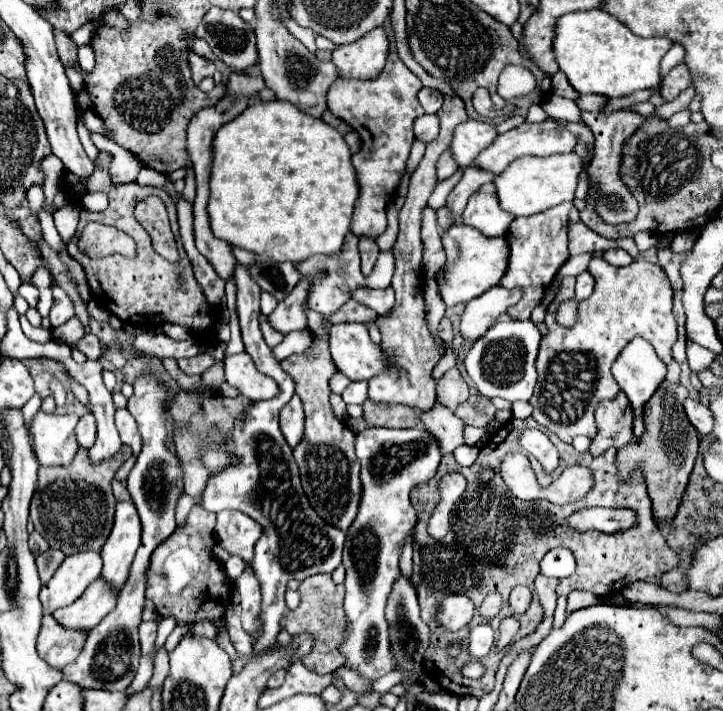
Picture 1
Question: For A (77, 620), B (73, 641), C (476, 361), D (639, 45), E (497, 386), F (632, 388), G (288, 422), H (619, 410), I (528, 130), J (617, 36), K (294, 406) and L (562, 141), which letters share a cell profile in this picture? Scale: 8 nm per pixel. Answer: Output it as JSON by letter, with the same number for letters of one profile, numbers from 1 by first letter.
{"A":1,"B":2,"C":3,"D":4,"E":3,"F":5,"G":6,"H":7,"I":8,"J":4,"K":6,"L":8}

